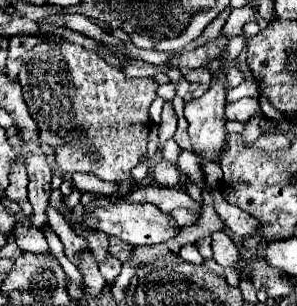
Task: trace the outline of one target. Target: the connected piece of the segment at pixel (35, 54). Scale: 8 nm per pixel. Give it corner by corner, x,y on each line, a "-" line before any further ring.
55,43
53,45
53,51
27,51
21,55
21,71
19,71
19,85
23,89
23,99
27,103
27,109
31,113
31,119
37,123
37,129
39,129
39,139
41,143
53,147
55,151
55,163
59,167
61,173
91,173
91,175
97,175
99,179
103,181
113,181
113,183
123,183
123,181
129,181
131,179
131,169
139,163
139,159
145,155
147,151
147,135
151,131
151,119
149,119
149,105
153,103
153,99
157,97
157,87
159,83
155,79
129,79
123,71
119,71
119,67
107,63
105,59
101,59
95,51
85,51
85,47
81,45
73,45
73,43

